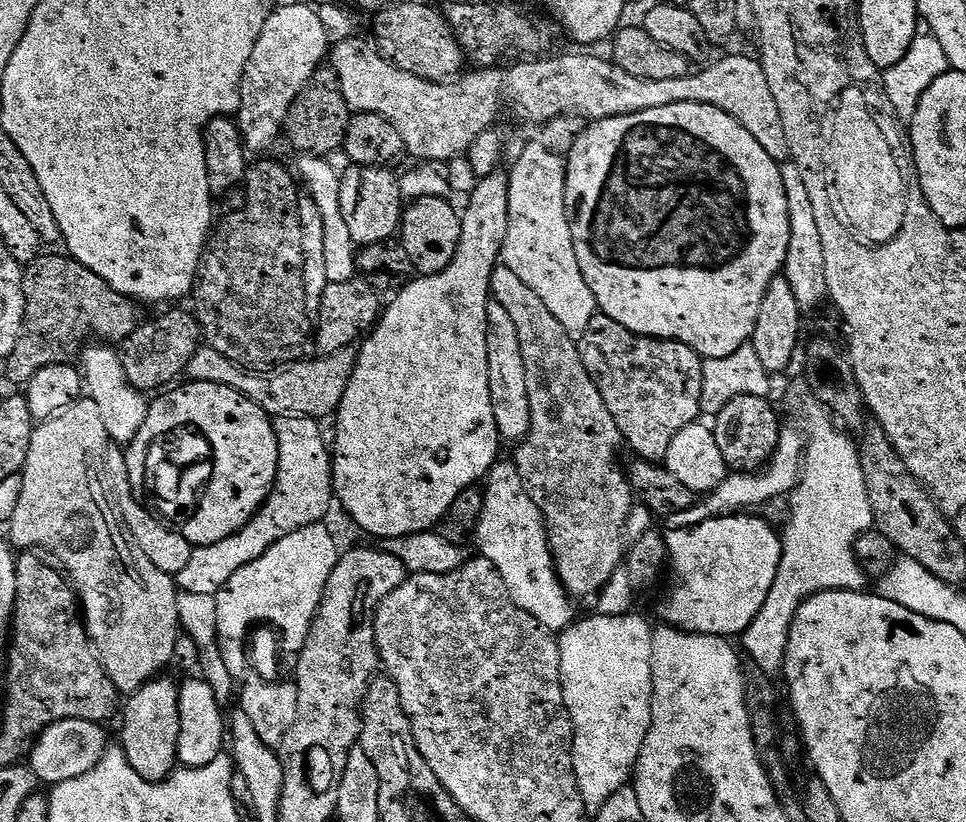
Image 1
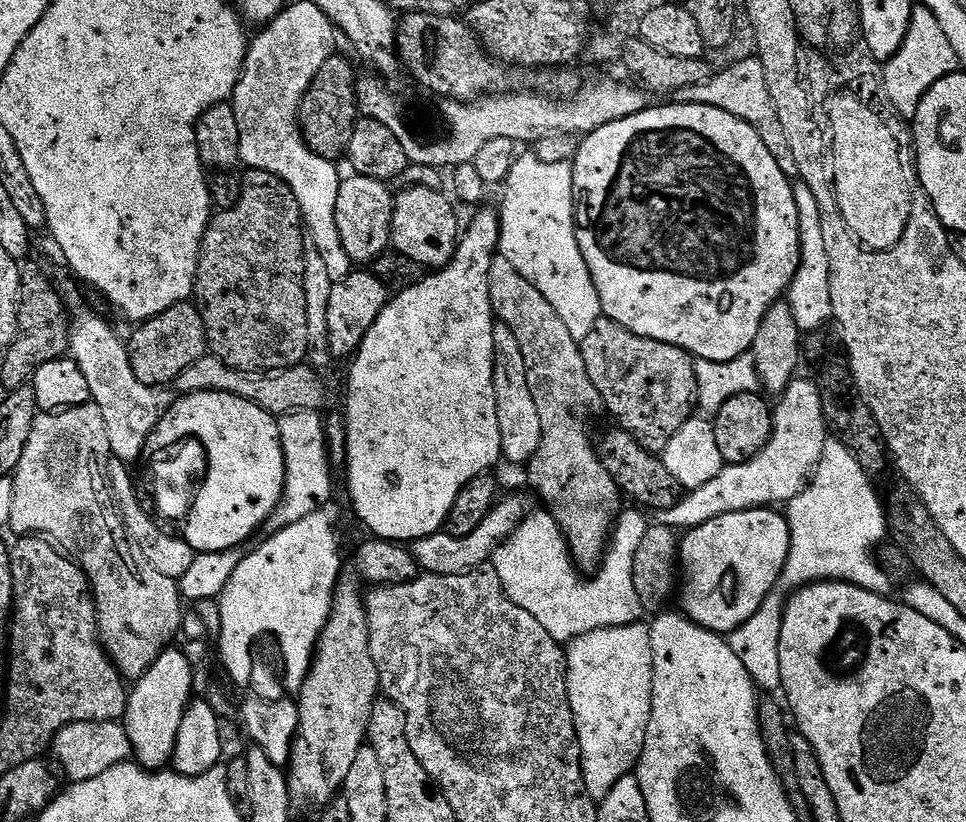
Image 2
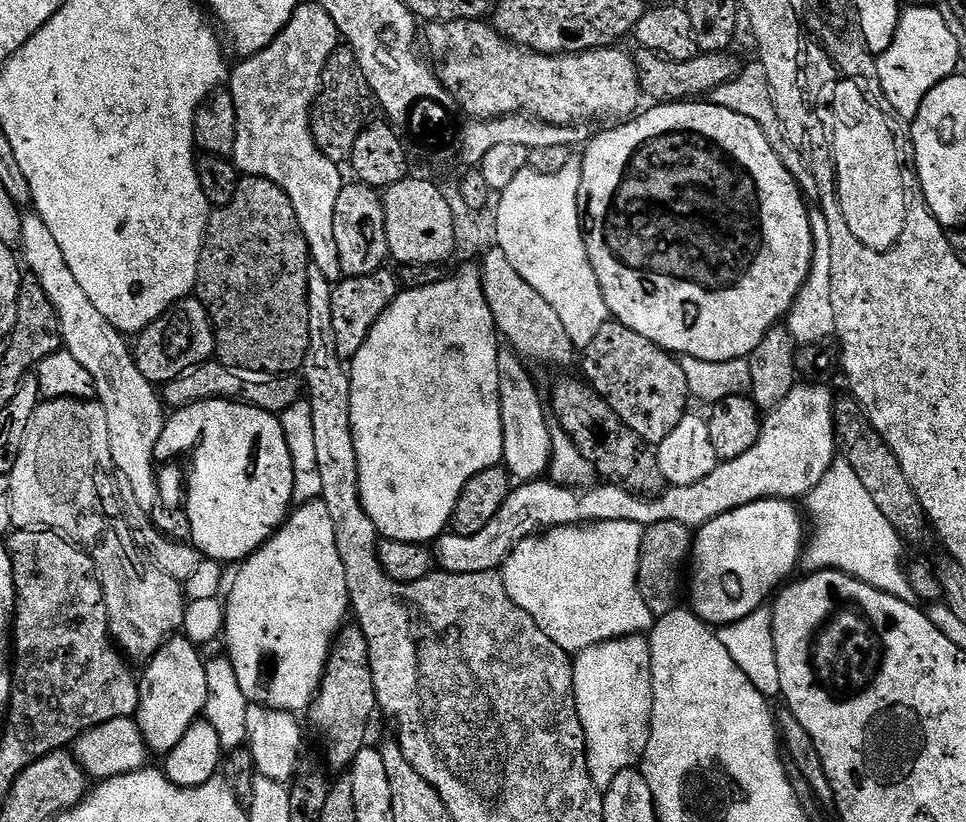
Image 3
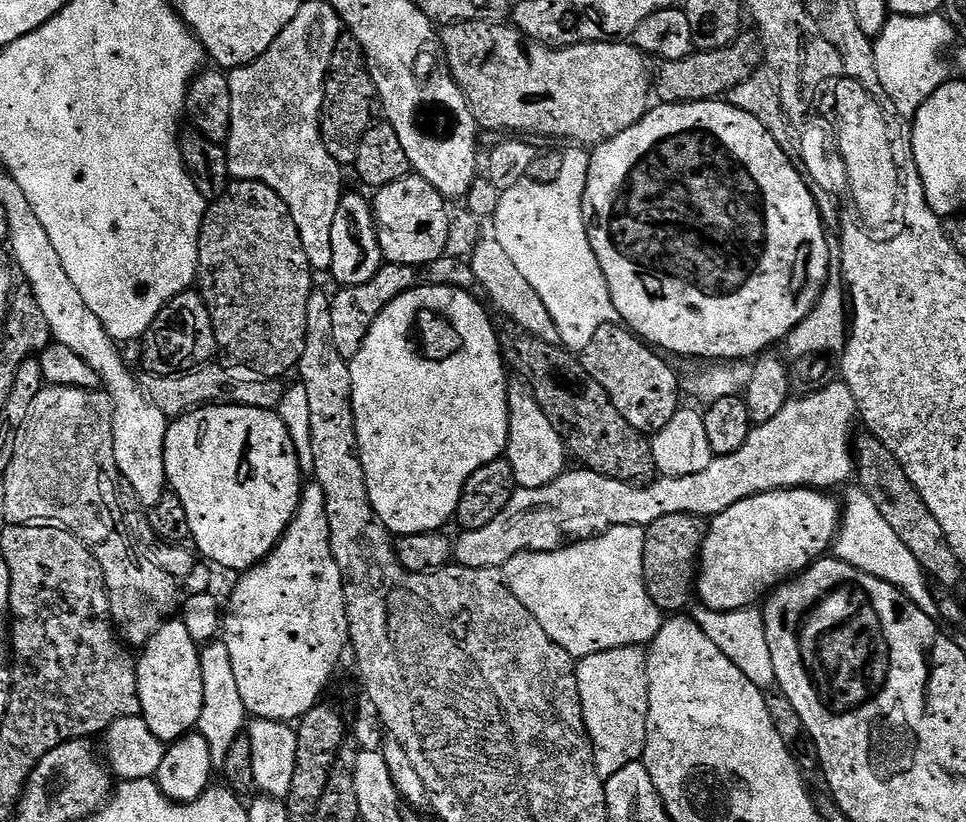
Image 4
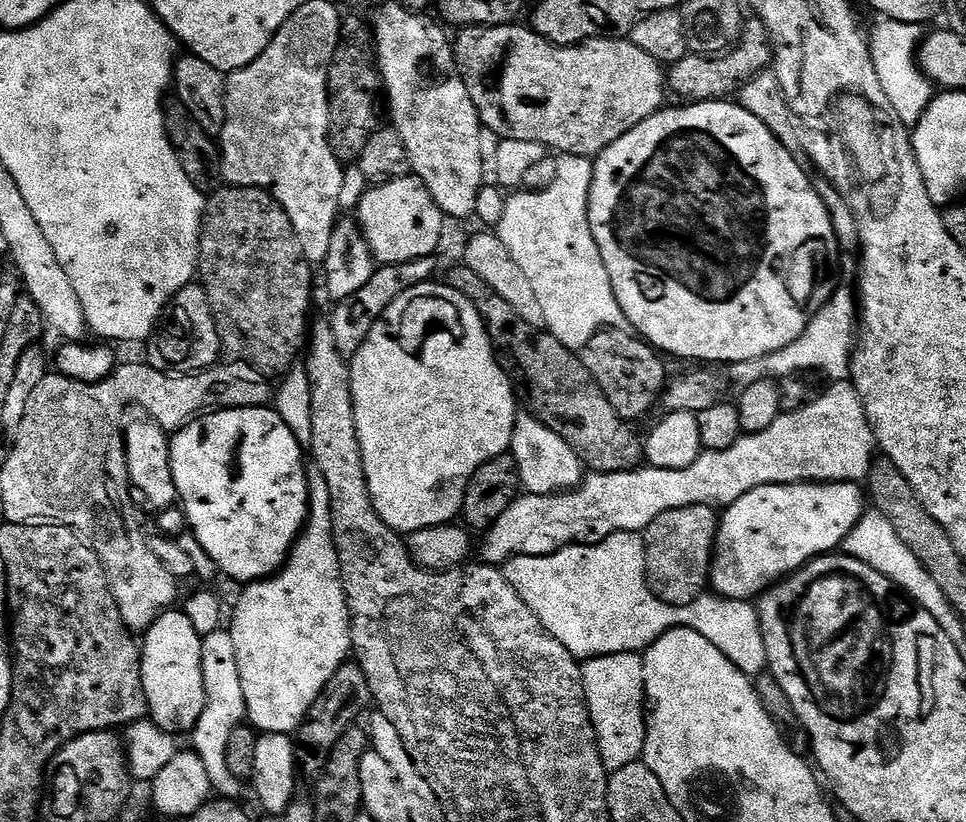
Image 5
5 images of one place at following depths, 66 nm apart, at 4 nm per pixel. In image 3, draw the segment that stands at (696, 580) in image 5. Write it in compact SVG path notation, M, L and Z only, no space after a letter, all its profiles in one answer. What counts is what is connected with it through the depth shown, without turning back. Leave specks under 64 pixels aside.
M654 522L645 527L638 558L638 590L642 594L642 602L650 606L653 617L670 614L670 610L681 603L680 579L686 576L693 539L693 529L682 522Z

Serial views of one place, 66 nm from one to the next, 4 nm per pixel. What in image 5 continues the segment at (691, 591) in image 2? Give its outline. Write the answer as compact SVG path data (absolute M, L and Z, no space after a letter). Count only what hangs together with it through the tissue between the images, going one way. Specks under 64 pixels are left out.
M856 482L771 484L742 494L718 520L711 591L727 600L755 601L809 560L835 553L865 511L866 496Z

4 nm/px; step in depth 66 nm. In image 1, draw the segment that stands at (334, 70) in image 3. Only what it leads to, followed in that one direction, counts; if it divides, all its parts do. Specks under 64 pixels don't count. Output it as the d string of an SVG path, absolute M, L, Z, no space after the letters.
M321 66L306 82L298 98L294 98L284 119L283 131L286 136L288 132L288 140L297 148L297 153L328 158L331 152L339 153L343 149L349 119L350 113L338 78L331 67Z

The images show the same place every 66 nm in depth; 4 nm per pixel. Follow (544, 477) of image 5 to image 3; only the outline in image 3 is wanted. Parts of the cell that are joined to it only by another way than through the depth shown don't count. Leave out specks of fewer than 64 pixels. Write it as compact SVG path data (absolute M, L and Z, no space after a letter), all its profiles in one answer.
M501 347L498 354L498 394L502 414L503 467L516 482L531 482L541 479L548 471L552 460L552 431L546 406L540 402L536 384L528 373L529 365L512 351L511 347Z

